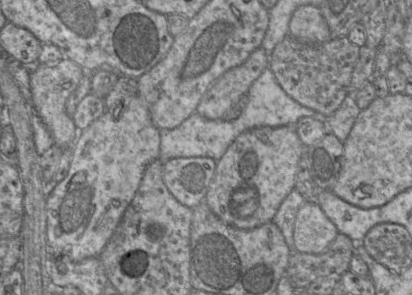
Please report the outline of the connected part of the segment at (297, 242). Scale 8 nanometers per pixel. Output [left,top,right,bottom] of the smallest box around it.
[294,200,338,253]

